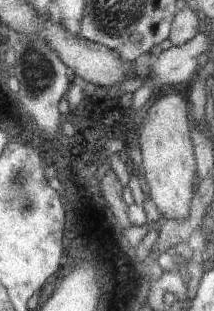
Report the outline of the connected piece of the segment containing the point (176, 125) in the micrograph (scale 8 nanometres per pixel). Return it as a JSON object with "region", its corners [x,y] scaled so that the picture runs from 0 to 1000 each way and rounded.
{"region":[[[785,302],[738,315],[673,367],[654,415],[650,469],[664,486],[673,572],[692,592],[692,637],[729,656],[748,691],[776,707],[855,717],[888,698],[888,656],[921,601],[921,531],[888,444],[888,360],[879,334],[841,302]]]}

